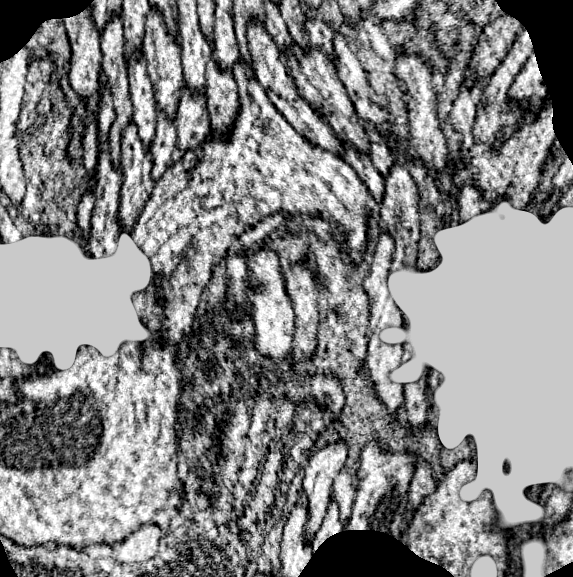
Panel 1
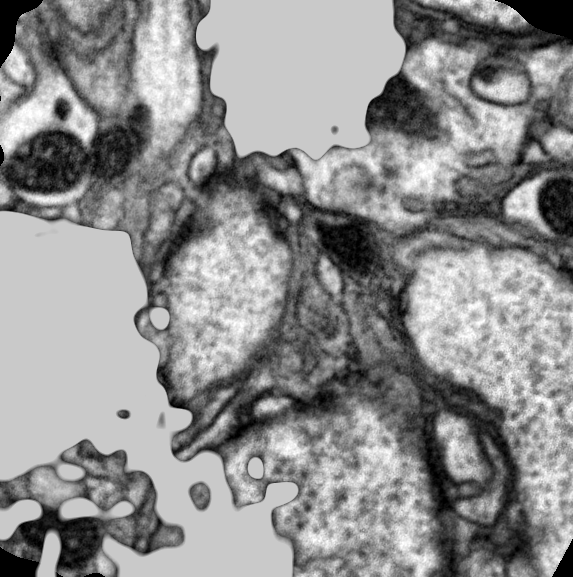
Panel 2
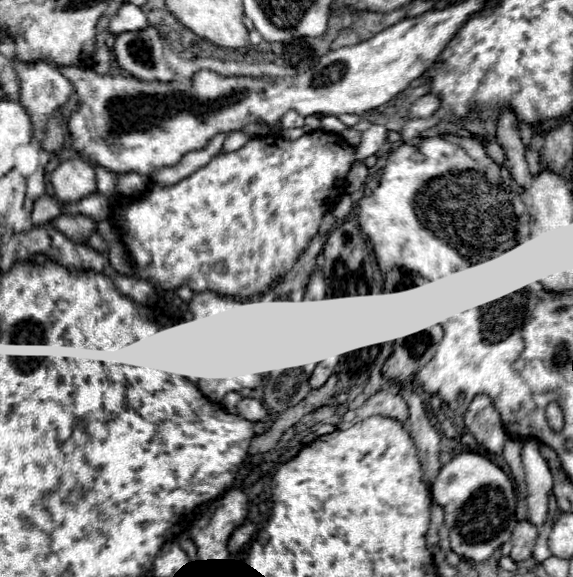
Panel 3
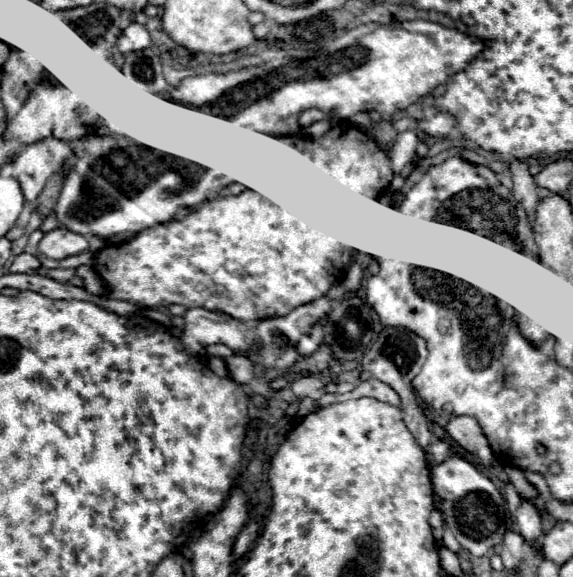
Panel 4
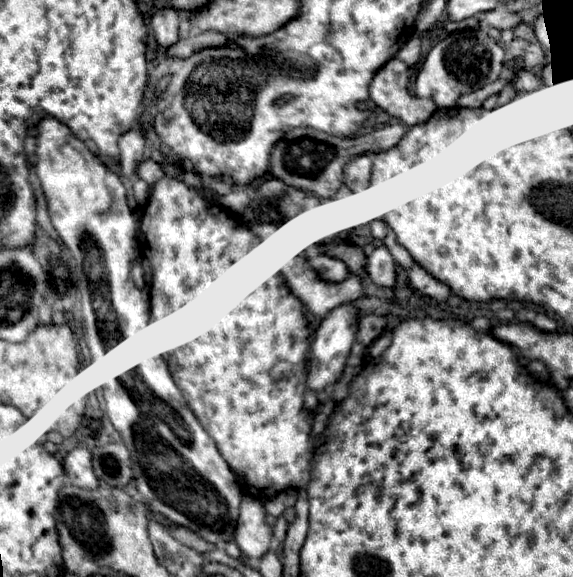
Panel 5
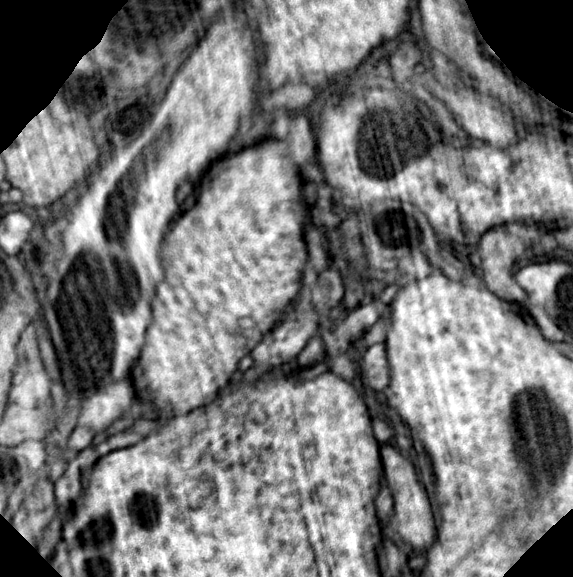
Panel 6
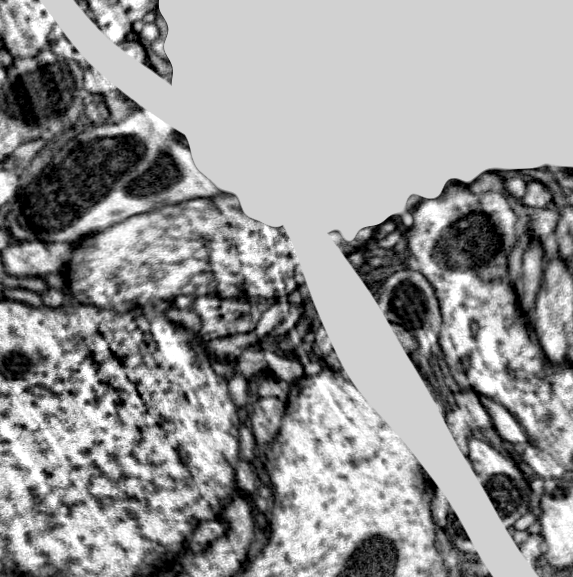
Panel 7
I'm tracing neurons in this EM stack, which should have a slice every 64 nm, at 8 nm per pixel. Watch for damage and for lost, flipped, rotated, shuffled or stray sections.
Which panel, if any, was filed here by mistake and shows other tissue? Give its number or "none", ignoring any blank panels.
1

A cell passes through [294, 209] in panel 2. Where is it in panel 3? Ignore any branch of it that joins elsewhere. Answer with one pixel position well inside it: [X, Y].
[344, 206]

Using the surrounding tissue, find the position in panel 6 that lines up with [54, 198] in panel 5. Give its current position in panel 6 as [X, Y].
[198, 58]

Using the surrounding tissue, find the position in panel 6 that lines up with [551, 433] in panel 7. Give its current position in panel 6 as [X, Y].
[560, 206]

